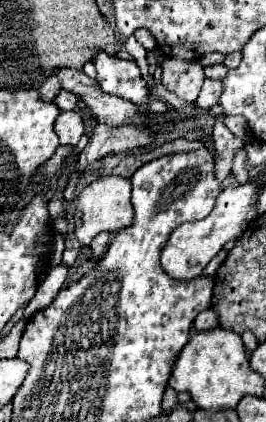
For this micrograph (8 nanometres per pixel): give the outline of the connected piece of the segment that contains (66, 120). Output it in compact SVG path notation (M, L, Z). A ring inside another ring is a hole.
M63 111L55 123L55 131L59 135L61 145L75 147L83 135L83 121L77 111Z

